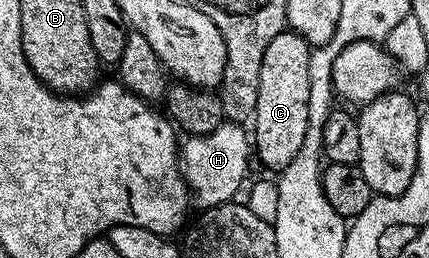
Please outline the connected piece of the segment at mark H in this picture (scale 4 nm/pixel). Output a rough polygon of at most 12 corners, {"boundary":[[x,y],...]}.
{"boundary":[[224,122],[181,143],[183,179],[200,208],[236,198],[249,135]]}

